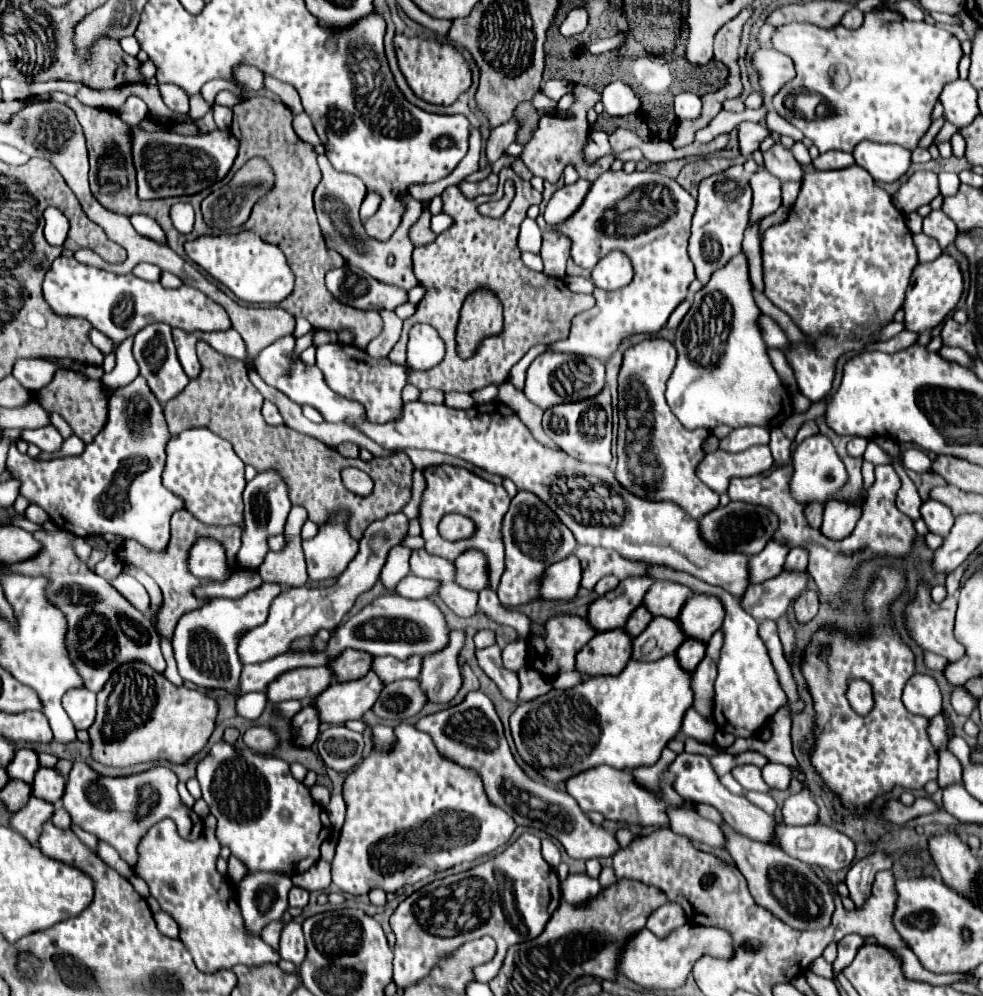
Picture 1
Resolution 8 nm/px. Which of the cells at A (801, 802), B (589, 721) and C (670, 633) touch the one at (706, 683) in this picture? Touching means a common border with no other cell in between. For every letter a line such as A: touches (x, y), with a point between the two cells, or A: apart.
A: apart
B: touches (691, 688)
C: apart

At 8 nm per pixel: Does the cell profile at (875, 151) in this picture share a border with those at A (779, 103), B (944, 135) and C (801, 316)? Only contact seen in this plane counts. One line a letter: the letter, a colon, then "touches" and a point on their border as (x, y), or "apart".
A: touches (881, 143)
B: apart
C: touches (865, 170)

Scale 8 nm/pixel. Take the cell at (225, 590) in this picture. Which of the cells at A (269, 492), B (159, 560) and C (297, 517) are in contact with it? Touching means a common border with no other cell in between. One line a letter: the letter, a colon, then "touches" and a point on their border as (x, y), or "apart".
A: touches (246, 569)
B: touches (197, 595)
C: touches (259, 576)

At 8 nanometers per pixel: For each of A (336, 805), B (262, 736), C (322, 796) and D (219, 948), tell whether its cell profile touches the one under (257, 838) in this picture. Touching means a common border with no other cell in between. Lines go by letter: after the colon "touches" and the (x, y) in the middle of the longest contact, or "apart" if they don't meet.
A: touches (327, 815)
B: touches (257, 751)
C: touches (314, 800)
D: touches (217, 838)

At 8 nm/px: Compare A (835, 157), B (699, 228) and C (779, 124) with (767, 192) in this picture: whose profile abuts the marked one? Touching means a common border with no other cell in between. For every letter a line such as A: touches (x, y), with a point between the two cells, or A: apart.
A: apart
B: touches (751, 200)
C: apart

